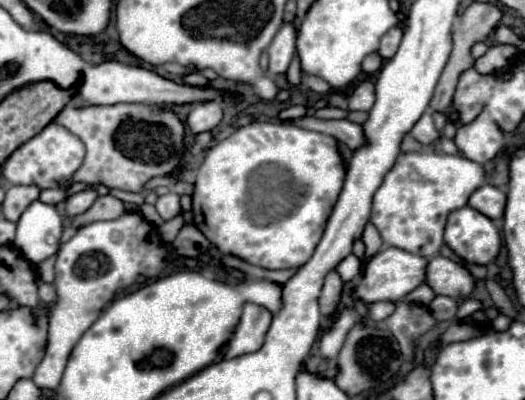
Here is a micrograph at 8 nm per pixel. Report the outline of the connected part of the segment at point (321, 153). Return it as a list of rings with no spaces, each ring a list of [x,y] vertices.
[[[256,122],[256,124],[248,124],[238,128],[234,134],[230,134],[226,140],[218,142],[214,148],[210,148],[204,164],[198,168],[196,172],[196,184],[194,184],[194,194],[192,194],[192,214],[194,214],[194,224],[196,228],[210,240],[212,246],[216,246],[222,254],[232,254],[238,256],[254,266],[260,268],[268,268],[268,270],[282,270],[282,268],[300,268],[302,264],[306,264],[310,260],[310,256],[314,254],[314,248],[318,246],[320,238],[322,238],[322,230],[324,224],[330,216],[330,210],[334,206],[334,202],[338,200],[338,194],[342,190],[346,178],[346,166],[344,166],[344,158],[338,150],[338,140],[322,134],[322,132],[312,132],[312,130],[304,130],[298,126],[290,126],[290,124],[280,124],[280,122]]]

